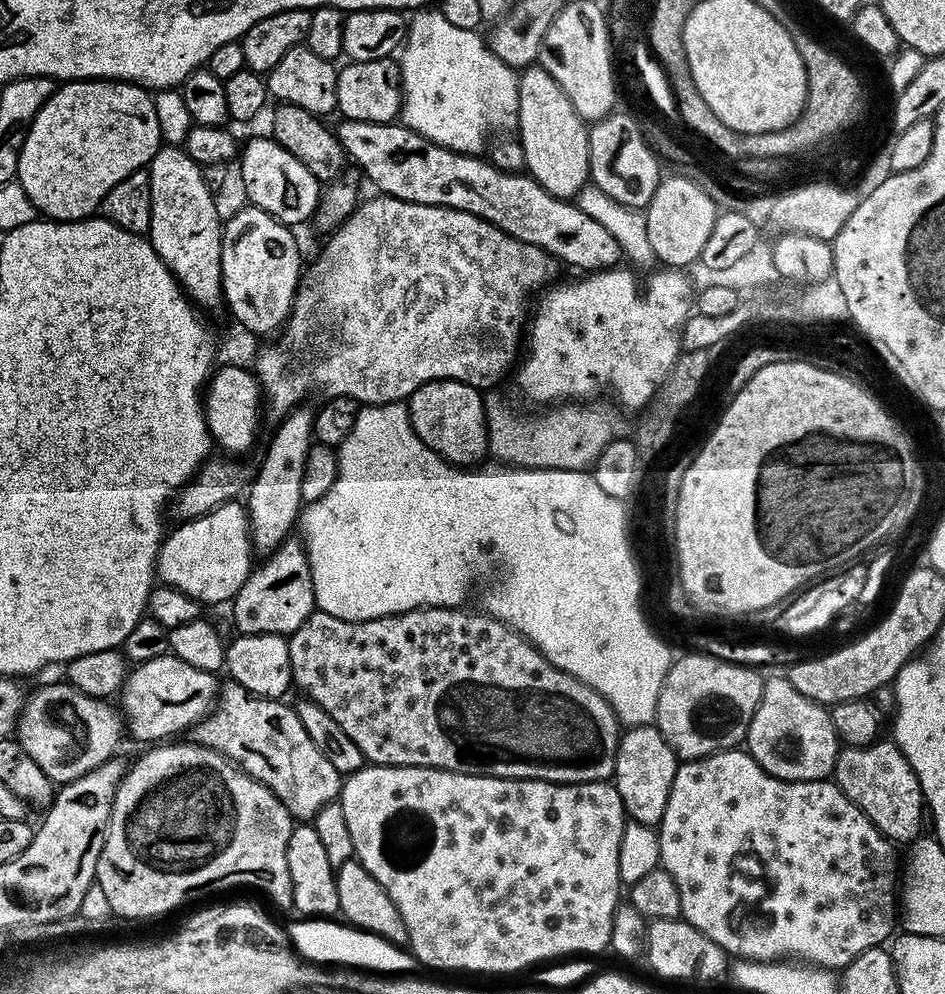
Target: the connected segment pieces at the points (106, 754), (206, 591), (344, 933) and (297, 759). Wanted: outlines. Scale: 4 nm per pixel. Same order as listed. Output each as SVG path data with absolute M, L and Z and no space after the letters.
M69 682L62 684L44 684L36 693L29 695L24 701L24 709L20 712L20 721L16 724L15 739L22 750L50 778L53 785L63 786L82 778L82 774L90 774L102 762L113 759L120 748L120 743L126 740L126 725L123 715L115 703L107 699L91 697L82 690L76 689Z
M229 502L218 506L212 512L199 516L196 520L185 520L175 525L177 528L167 533L164 543L160 545L160 553L156 559L156 574L161 584L169 584L172 588L182 590L190 598L194 598L201 606L208 604L227 605L242 590L242 582L251 574L254 561L252 547L252 530L248 526L248 509L243 503Z
M300 918L297 921L297 924L287 925L286 931L293 949L305 961L320 966L351 966L356 970L395 974L400 978L416 978L421 975L422 965L411 951L391 944L389 940L375 936L372 932L362 932L344 922L335 924L337 921L332 918Z
M229 679L219 685L214 711L191 729L190 736L195 743L213 748L247 776L265 784L297 821L310 822L322 806L333 803L339 797L342 777L323 756L322 750L314 746L310 734L306 734L302 722L298 722L295 707L284 703L288 702L249 696L241 684Z

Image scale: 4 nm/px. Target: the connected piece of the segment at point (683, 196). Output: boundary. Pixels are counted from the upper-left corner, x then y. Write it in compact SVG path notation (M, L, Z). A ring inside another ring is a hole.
M665 175L644 212L647 237L650 238L651 249L654 250L657 261L669 268L684 270L699 260L702 246L706 246L710 238L710 230L714 230L717 215L717 204L702 186L690 177Z

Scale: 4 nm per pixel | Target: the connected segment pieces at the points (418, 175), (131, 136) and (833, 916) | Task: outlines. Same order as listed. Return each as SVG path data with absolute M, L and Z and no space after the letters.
M341 119L339 123L340 125L335 125L334 131L336 137L340 139L347 159L351 163L353 160L368 175L368 180L376 187L377 193L402 198L406 202L466 210L498 226L506 234L530 246L538 246L546 250L551 256L556 257L561 265L569 264L572 268L584 268L580 270L585 273L614 268L621 263L622 251L614 234L610 234L609 230L590 218L589 214L584 214L576 202L559 200L557 196L547 192L541 184L527 174L504 172L479 155L468 156L464 152L455 152L438 146L422 134L410 130L403 122L379 124L378 122Z
M69 80L57 87L56 91L52 93L52 97L42 106L42 110L38 110L38 114L32 119L32 124L28 127L28 133L20 147L15 179L22 186L22 190L26 190L26 198L30 198L30 202L34 202L36 211L41 217L57 222L86 220L99 209L102 198L106 198L106 194L110 194L110 189L113 186L118 186L118 182L122 182L122 178L130 178L130 174L147 169L148 164L154 158L154 154L161 146L162 139L159 132L158 117L155 114L155 102L149 89L123 80Z
M747 751L715 752L701 760L685 760L674 774L674 786L670 786L670 802L666 802L666 814L658 826L660 833L660 862L674 878L678 894L682 894L681 917L694 930L706 934L729 957L740 960L776 962L781 958L795 958L817 968L842 970L858 954L871 948L879 948L898 928L898 860L897 845L880 832L878 826L866 816L854 801L848 800L839 785L826 780L779 780L774 778Z

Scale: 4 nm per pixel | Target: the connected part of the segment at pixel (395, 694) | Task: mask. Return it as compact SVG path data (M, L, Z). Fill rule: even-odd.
M464 606L459 608L415 608L409 612L399 612L393 616L379 616L373 620L343 620L342 618L334 618L334 614L326 614L319 610L314 611L310 614L310 618L306 618L306 622L302 622L302 626L298 626L298 630L294 630L292 635L287 637L292 683L297 689L300 687L304 691L301 693L307 699L313 700L318 706L322 706L322 710L326 710L326 714L330 714L330 718L334 718L334 722L338 722L338 726L342 726L343 732L353 740L354 746L358 746L358 750L362 750L365 761L372 766L383 766L385 768L440 768L444 772L465 772L471 776L497 776L507 780L545 780L555 784L585 784L586 782L598 782L599 780L611 781L616 771L616 751L620 745L622 725L617 720L616 712L610 706L610 702L606 702L606 698L602 698L602 694L598 694L598 690L594 690L589 686L586 680L574 678L570 674L566 674L558 666L554 666L523 634L516 632L508 624L503 624L501 620L495 620L494 617L485 614L483 611L480 611L481 613L467 612L466 609L467 607Z

